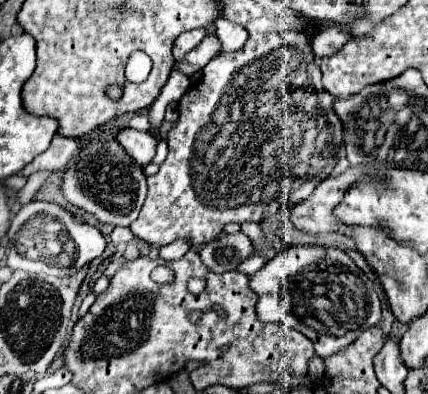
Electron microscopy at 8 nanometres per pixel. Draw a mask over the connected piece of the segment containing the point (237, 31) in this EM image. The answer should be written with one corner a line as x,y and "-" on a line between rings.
218,18
216,36
220,38
224,52
234,52
234,50
242,48
248,38
244,26
238,26
238,22
230,22
226,18

